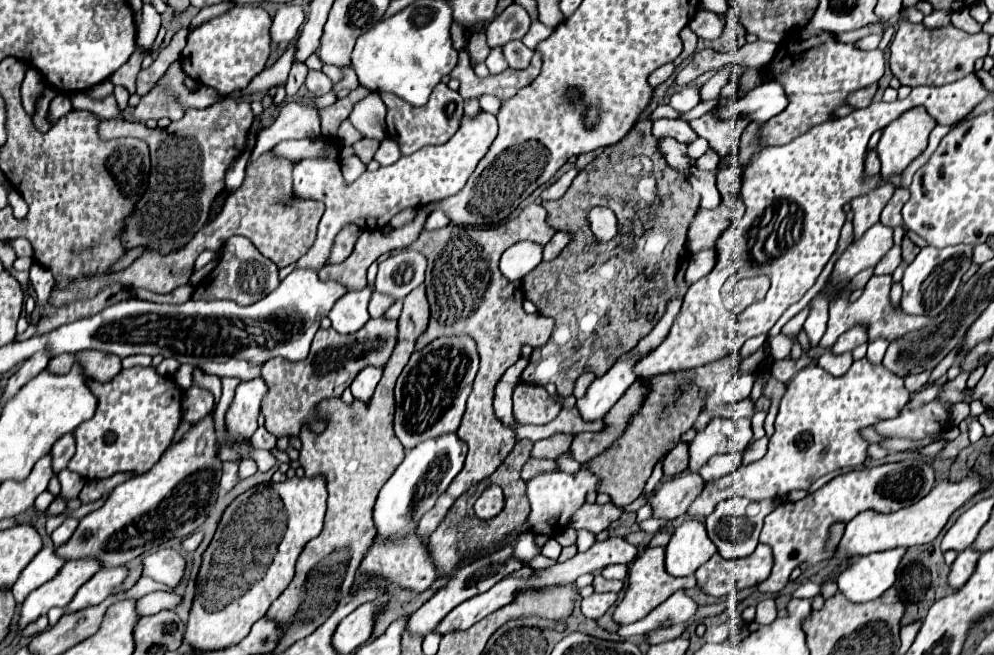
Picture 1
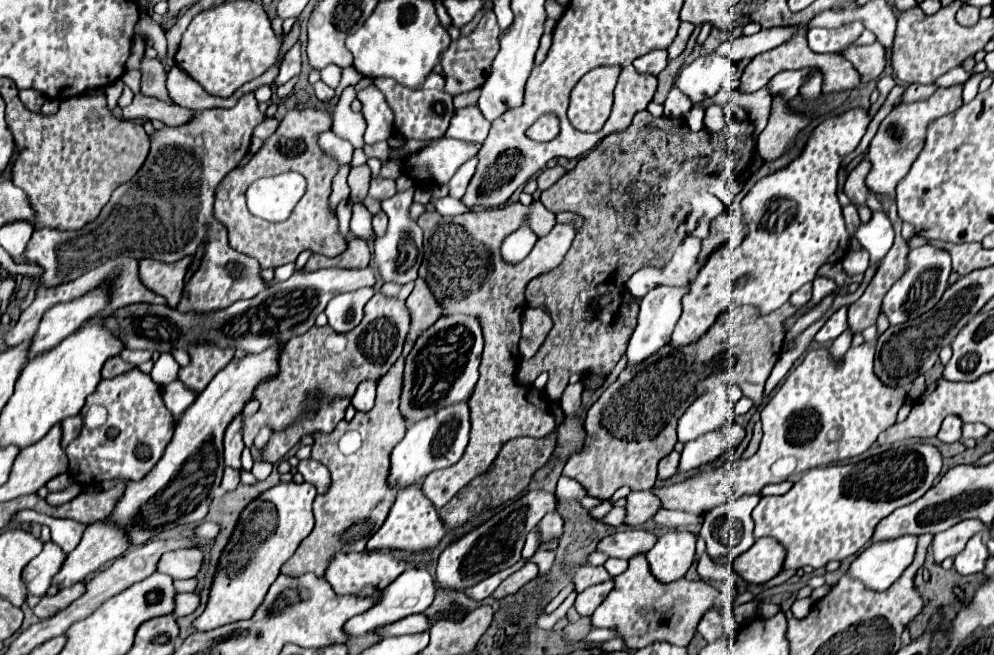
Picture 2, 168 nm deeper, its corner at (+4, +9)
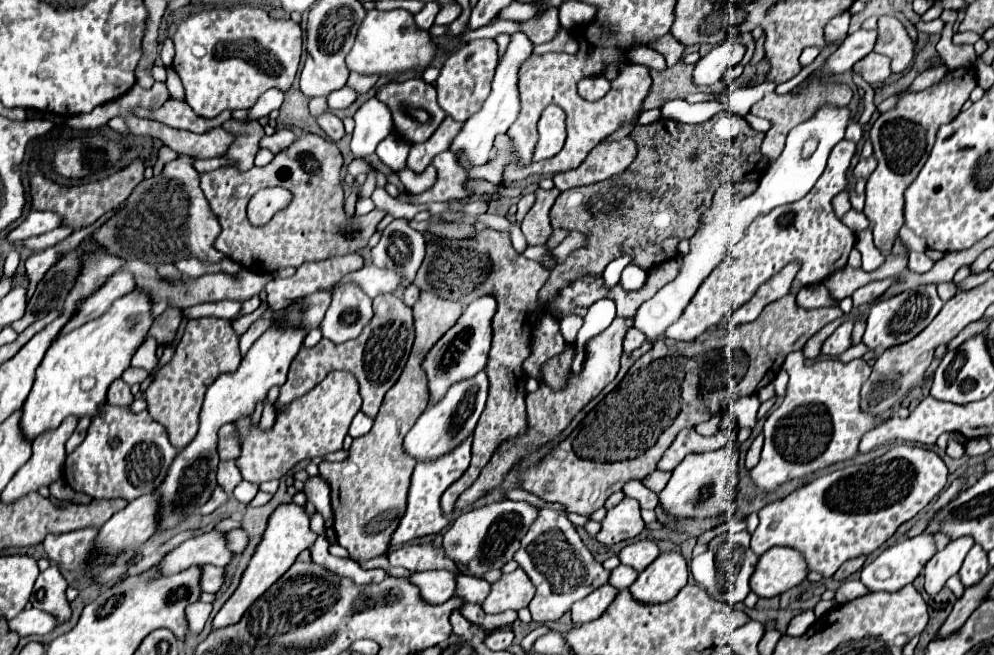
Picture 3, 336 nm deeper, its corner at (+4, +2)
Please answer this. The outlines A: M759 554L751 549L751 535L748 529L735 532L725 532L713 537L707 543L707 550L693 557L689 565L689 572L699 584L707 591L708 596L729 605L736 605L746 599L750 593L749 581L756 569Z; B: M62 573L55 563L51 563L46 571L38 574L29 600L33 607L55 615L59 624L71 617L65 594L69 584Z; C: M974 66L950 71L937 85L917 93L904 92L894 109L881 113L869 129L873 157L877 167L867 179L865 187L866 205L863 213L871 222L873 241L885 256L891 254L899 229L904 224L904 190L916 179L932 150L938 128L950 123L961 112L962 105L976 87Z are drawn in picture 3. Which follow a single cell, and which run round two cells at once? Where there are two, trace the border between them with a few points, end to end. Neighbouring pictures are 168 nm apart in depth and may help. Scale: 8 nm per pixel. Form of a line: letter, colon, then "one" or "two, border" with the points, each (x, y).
A: one
B: one
C: one

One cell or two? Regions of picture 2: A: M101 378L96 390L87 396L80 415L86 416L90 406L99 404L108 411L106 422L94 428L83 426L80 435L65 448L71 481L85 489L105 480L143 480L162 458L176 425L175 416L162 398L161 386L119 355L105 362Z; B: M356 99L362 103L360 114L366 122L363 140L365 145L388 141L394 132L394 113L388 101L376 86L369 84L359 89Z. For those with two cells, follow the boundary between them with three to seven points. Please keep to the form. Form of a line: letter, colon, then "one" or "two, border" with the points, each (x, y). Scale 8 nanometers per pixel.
A: two, border (135, 367), (115, 378), (102, 379)
B: one

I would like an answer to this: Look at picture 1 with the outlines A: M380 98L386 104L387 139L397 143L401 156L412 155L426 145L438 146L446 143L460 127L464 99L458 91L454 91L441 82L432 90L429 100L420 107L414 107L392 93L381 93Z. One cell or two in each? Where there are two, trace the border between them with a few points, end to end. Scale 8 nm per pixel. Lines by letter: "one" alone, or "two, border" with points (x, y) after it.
A: one

